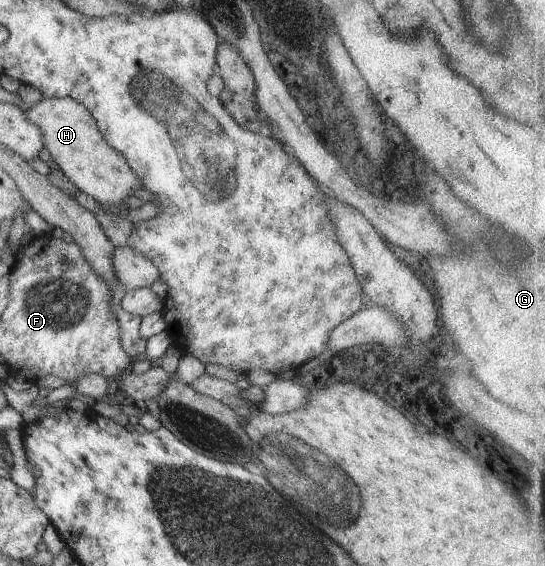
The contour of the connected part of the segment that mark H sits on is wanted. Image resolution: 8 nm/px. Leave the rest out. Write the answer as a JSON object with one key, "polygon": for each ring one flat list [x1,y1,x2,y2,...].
{"polygon":[[66,97,43,98,25,113,28,121,40,127,43,147,52,158,51,165,63,172,72,185,102,207,127,209,124,199,140,189,140,179,127,167,124,155,104,141,94,119,80,103]]}

